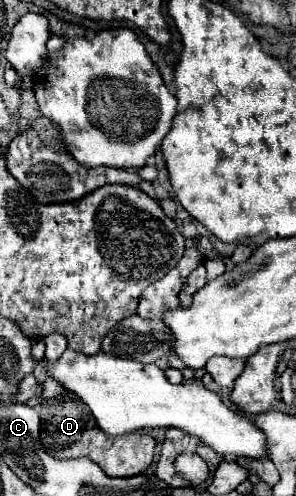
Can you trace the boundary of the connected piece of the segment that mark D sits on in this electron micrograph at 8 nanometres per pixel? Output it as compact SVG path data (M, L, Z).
M61 391L55 399L41 405L41 443L47 453L57 459L87 457L97 463L109 477L133 477L149 469L155 457L155 439L145 433L129 433L107 437L95 423L91 411L69 391Z

